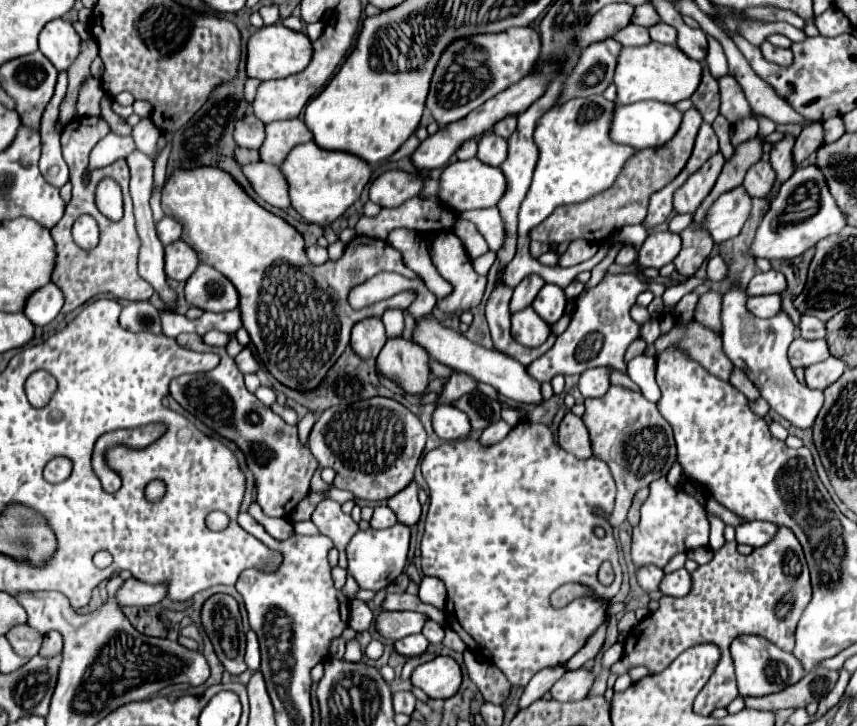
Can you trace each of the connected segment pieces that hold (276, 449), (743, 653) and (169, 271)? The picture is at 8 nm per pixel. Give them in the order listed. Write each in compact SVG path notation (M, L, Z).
M180 333L176 341L192 351L212 351L220 355L220 363L208 373L180 375L170 383L170 395L196 419L214 429L218 435L234 441L246 453L248 467L256 477L256 501L268 517L288 517L296 505L310 493L310 479L320 467L308 447L302 447L296 427L286 425L270 407L262 405L244 385L234 359L224 347L202 343L196 333Z
M738 635L730 645L734 669L736 669L736 683L742 697L760 697L770 695L774 691L782 691L784 687L790 687L798 683L804 677L804 669L800 667L798 659L792 653L786 653L782 649L776 649L770 641L758 635Z
M182 239L170 243L166 247L166 257L164 257L164 263L166 263L166 275L170 279L176 279L176 281L186 281L188 275L192 275L192 271L198 267L198 255L192 247L188 247Z

